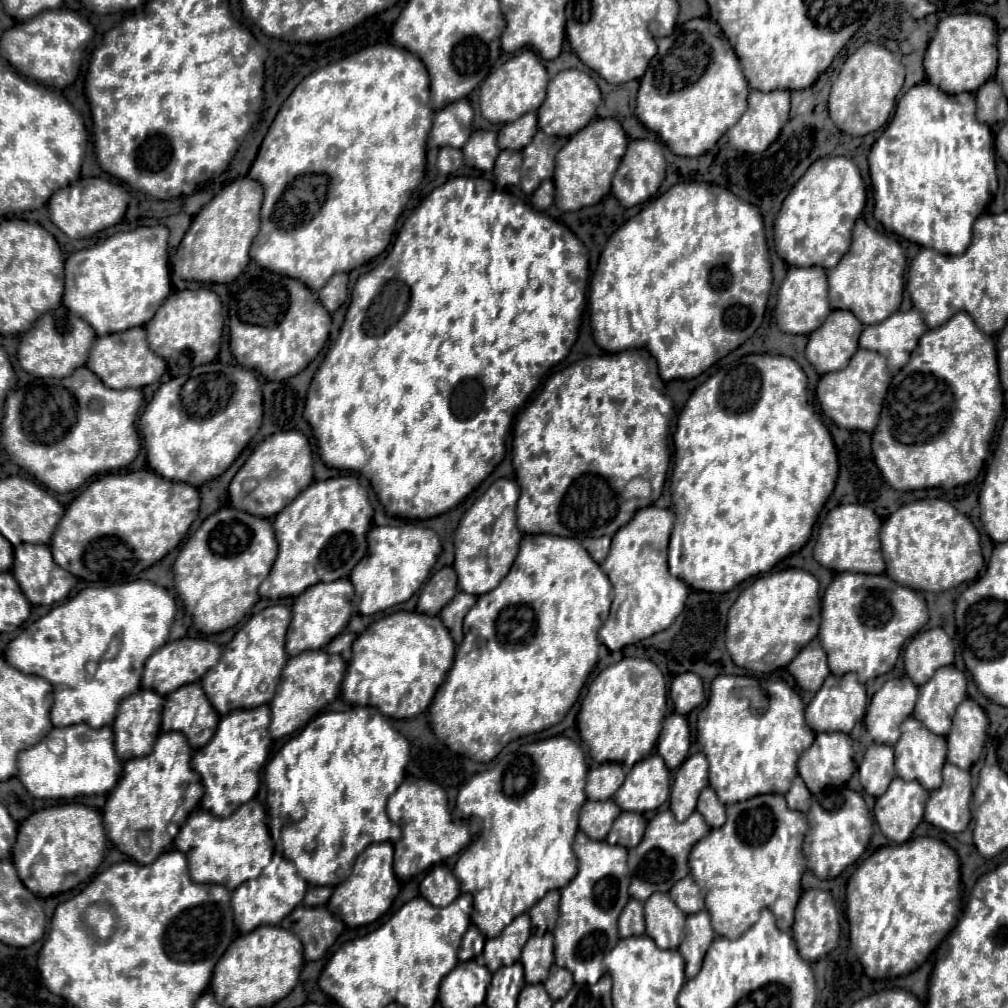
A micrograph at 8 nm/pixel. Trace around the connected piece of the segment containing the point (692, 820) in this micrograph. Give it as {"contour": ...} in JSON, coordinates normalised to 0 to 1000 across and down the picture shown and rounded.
{"contour":[[[666,805],[652,807],[642,818],[638,834],[630,842],[624,842],[624,862],[626,862],[624,888],[628,892],[640,894],[650,884],[658,884],[658,886],[664,884],[674,872],[678,872],[684,866],[684,858],[682,858],[684,844],[693,832],[699,830],[699,826],[703,826],[703,820],[695,811],[695,807],[691,805],[678,816],[674,816]]]}

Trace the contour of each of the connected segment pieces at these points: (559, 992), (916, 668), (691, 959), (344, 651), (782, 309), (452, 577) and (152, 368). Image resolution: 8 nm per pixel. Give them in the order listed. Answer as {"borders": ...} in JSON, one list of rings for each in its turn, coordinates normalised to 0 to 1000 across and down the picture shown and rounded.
{"borders":[[[[549,957],[545,963],[545,969],[541,973],[541,981],[545,983],[545,989],[549,993],[553,993],[553,991],[561,989],[566,979],[568,979],[568,967],[563,961]]],[[[934,622],[910,628],[896,648],[898,666],[908,680],[920,678],[932,662],[945,660],[945,654],[945,636]]],[[[693,904],[688,908],[682,908],[679,932],[673,939],[680,953],[680,967],[682,971],[689,969],[695,961],[697,949],[707,934],[707,922],[703,916],[703,906]]],[[[338,628],[334,630],[334,634],[330,634],[326,640],[324,640],[324,646],[326,648],[332,648],[332,650],[338,650],[342,656],[348,654],[348,640],[352,636],[352,630],[350,628]]],[[[783,265],[773,289],[769,303],[769,318],[777,330],[787,332],[803,332],[822,313],[822,297],[820,297],[820,273],[816,265]]],[[[439,563],[424,576],[416,590],[414,606],[422,610],[436,610],[436,606],[449,594],[453,588],[453,570],[449,563]]],[[[142,324],[98,334],[88,350],[86,364],[110,386],[142,386],[144,382],[156,380],[166,368],[166,360],[148,346]]]]}

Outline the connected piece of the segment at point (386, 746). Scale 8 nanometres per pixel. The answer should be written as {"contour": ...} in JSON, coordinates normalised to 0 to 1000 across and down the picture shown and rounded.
{"contour":[[[372,701],[318,707],[279,745],[263,761],[267,811],[279,818],[281,850],[291,854],[305,876],[324,880],[340,876],[348,868],[352,850],[366,836],[378,834],[390,837],[393,869],[406,864],[404,854],[410,846],[398,836],[398,799],[384,801],[384,793],[402,773],[407,740],[388,721],[384,709]]]}

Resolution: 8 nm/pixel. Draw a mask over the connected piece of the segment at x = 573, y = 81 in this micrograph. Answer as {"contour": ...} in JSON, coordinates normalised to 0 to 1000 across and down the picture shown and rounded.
{"contour":[[[563,68],[553,72],[545,84],[543,84],[543,96],[537,102],[533,114],[535,114],[535,128],[543,134],[555,134],[555,136],[566,136],[576,126],[580,126],[588,116],[596,102],[596,92],[592,82],[584,72],[578,72],[574,68]]]}

